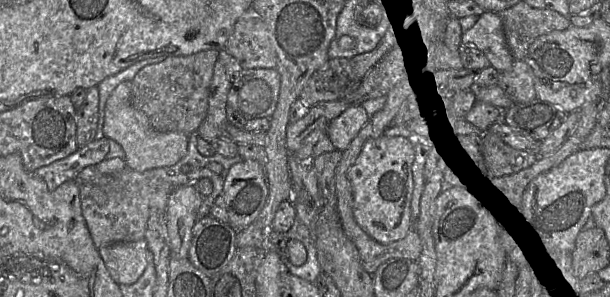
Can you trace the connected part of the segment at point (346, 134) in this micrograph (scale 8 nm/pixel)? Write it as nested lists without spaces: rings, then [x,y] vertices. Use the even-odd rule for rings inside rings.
[[[353,105],[329,123],[326,134],[337,150],[344,151],[370,119],[362,105]]]

